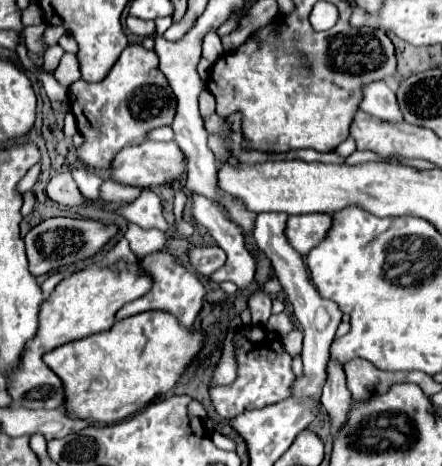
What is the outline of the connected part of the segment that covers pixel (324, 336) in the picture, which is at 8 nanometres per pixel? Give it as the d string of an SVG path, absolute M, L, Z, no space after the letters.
M259 213L255 219L253 237L257 241L257 247L271 261L275 275L289 297L293 315L303 329L303 353L301 353L303 355L303 375L295 377L295 381L291 385L291 397L297 397L297 399L307 397L307 399L313 399L319 403L321 387L325 381L325 365L329 359L329 347L333 343L337 325L341 323L343 315L341 315L341 309L333 301L319 297L315 285L311 285L301 255L295 253L295 249L291 249L291 245L285 239L285 221L287 221L287 213Z

